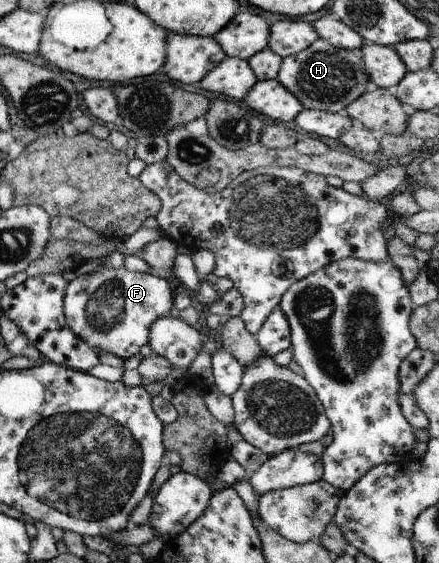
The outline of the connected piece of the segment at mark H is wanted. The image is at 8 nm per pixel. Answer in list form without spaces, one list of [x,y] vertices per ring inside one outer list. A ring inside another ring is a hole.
[[[321,38],[297,55],[283,58],[276,80],[295,94],[307,109],[331,113],[345,112],[346,107],[357,101],[363,93],[377,89],[367,74],[362,50],[339,49]]]

